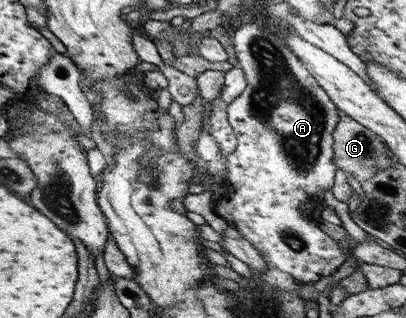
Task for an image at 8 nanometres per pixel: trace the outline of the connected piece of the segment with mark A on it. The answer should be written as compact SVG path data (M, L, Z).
M248 20L234 31L232 44L235 58L245 74L245 88L227 104L227 120L236 145L226 156L227 179L223 183L227 190L211 208L218 217L240 232L267 265L273 265L299 282L314 283L331 275L346 259L345 252L321 232L315 220L299 213L300 203L318 201L320 193L332 187L332 134L339 120L338 109L299 58L285 46L279 32Z

